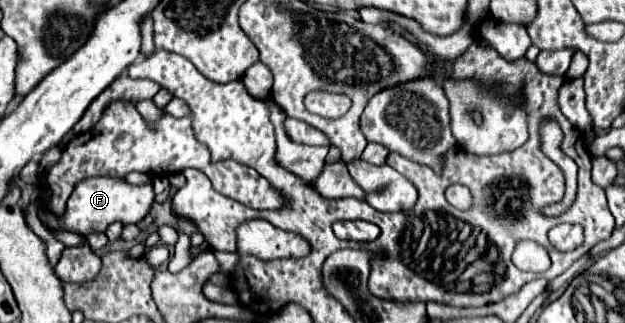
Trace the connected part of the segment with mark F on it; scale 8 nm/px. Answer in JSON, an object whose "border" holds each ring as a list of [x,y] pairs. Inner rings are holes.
{"border":[[[54,146],[48,152],[44,152],[44,156],[40,160],[40,168],[38,168],[37,182],[39,185],[39,195],[37,198],[38,218],[42,224],[50,226],[52,230],[66,230],[66,232],[76,232],[82,236],[94,234],[94,232],[106,232],[106,228],[112,222],[122,222],[126,224],[136,224],[140,222],[152,208],[154,204],[154,190],[152,184],[144,184],[144,186],[132,186],[124,180],[118,178],[87,178],[84,179],[74,188],[68,204],[66,204],[66,212],[62,216],[55,216],[46,206],[50,197],[46,184],[46,174],[60,160],[62,156],[62,146]],[[42,186],[44,188],[42,194]],[[42,199],[42,201],[41,201]]]}

